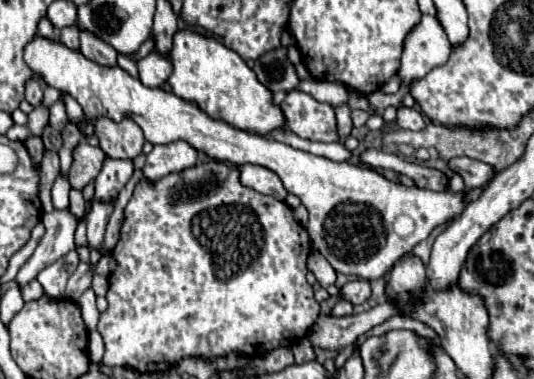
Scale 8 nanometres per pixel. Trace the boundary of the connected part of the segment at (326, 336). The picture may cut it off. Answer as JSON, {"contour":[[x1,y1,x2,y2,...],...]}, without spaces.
{"contour":[[391,302,379,304,367,312,353,316,319,316,309,330,309,340,315,348,323,350,343,350,351,346,359,336,363,336,373,326,385,322,387,318,399,314]]}

